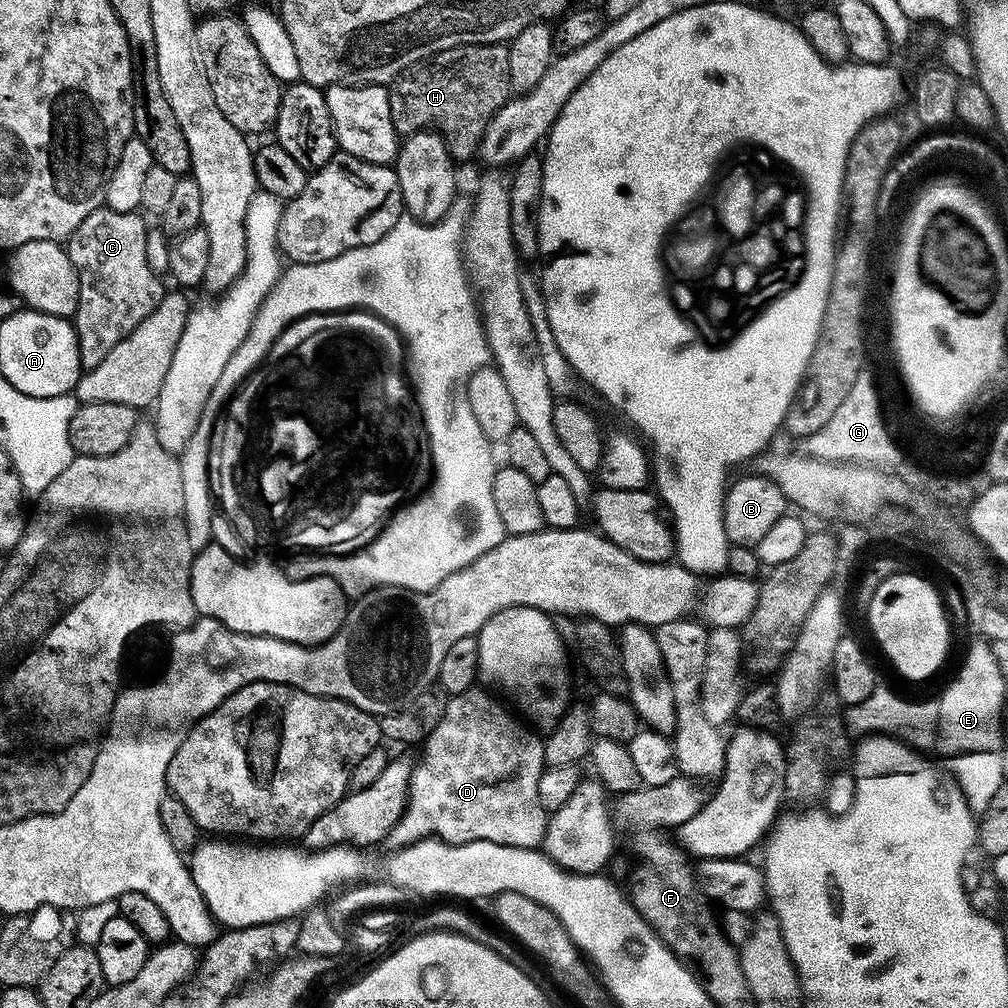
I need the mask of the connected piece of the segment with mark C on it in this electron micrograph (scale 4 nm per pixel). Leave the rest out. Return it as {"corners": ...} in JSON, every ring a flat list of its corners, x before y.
{"corners":[[106,206,95,208,88,217,74,230,66,241,68,257,78,270,78,306,74,317,80,367,87,370,96,368,122,338,126,338,150,314,154,314,156,304,162,302,166,288,160,285,161,277,150,270,146,260,146,240,150,231,144,225,145,217,139,211,119,212]]}

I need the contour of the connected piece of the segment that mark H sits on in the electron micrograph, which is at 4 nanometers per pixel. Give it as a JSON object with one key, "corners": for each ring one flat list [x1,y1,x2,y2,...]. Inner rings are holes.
{"corners":[[463,44,401,72,388,88,390,114,401,137,431,130,440,133,453,161,477,155,494,114,513,95,510,58,504,44]]}

